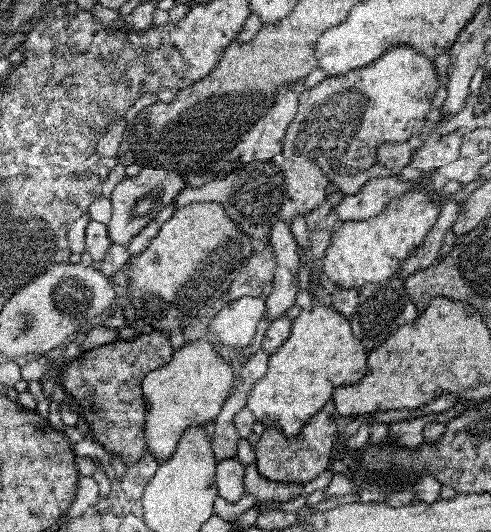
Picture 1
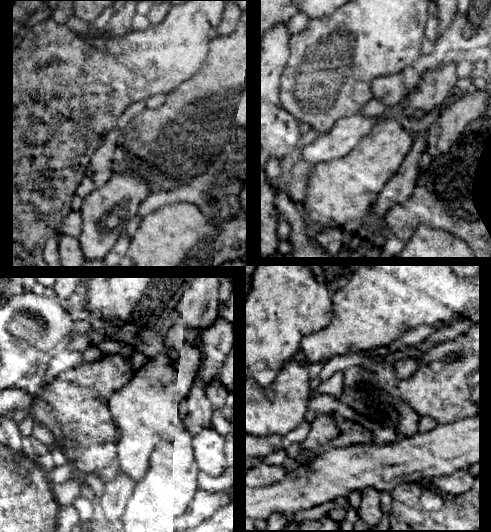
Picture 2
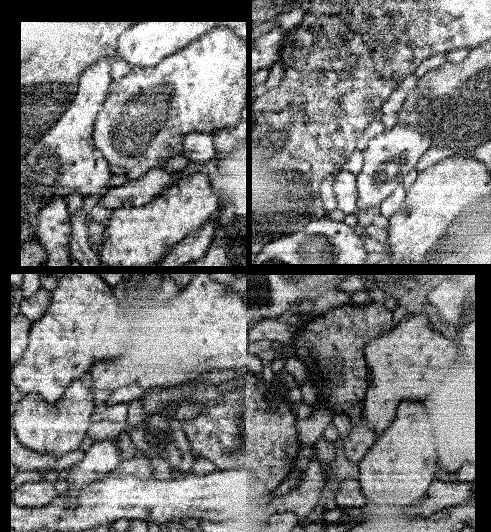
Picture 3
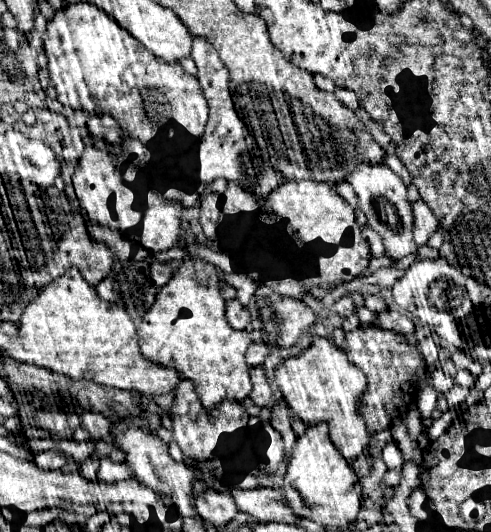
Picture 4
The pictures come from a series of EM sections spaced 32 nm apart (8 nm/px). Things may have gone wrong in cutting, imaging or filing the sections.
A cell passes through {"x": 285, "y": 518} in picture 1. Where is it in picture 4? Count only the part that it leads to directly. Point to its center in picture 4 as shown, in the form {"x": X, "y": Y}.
{"x": 214, "y": 509}

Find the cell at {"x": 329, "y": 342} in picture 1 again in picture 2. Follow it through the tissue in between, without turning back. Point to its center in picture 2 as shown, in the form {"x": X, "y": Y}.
{"x": 285, "y": 302}

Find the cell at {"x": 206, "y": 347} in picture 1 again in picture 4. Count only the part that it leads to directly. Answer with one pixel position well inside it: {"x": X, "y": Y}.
{"x": 320, "y": 387}

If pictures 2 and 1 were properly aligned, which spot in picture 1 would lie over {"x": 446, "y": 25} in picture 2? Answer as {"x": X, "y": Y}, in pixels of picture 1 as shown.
{"x": 456, "y": 101}

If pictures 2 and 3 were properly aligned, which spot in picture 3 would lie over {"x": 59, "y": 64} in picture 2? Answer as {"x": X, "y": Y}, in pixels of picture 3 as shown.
{"x": 366, "y": 3}

